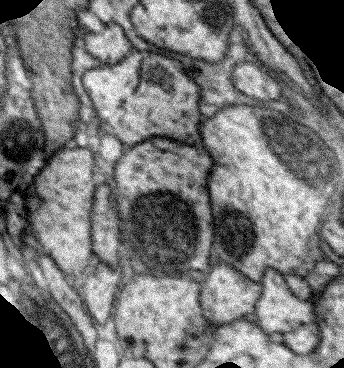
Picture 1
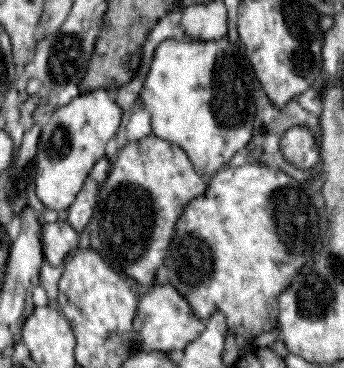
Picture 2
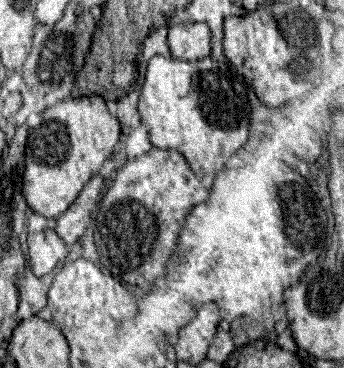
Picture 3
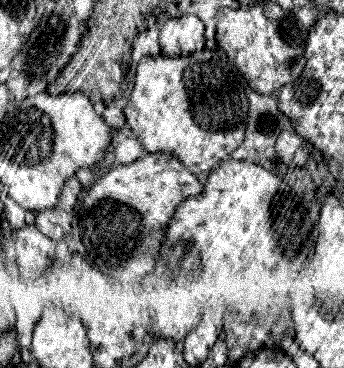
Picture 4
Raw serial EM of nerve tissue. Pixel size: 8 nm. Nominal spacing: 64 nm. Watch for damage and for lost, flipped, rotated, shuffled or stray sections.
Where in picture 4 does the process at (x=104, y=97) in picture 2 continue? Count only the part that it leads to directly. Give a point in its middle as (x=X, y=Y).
(x=42, y=136)

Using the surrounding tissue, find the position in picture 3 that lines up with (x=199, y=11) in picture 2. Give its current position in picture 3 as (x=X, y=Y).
(x=181, y=31)

